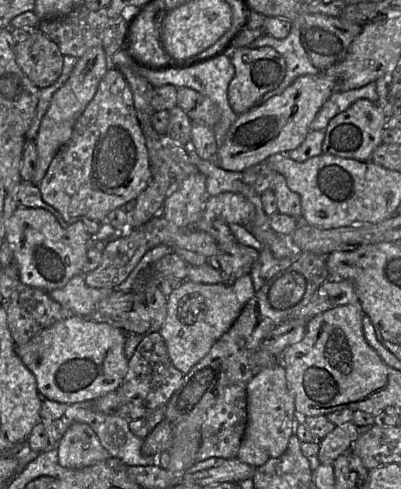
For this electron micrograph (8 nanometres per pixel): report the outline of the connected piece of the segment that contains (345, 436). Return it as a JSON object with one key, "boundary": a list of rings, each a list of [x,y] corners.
{"boundary":[[[354,422],[336,426],[332,432],[319,442],[319,461],[321,464],[332,464],[342,454],[347,454],[359,437],[358,427]]]}

